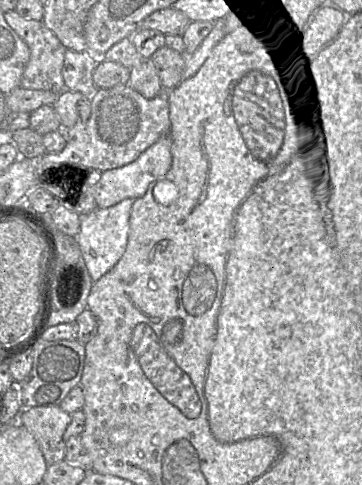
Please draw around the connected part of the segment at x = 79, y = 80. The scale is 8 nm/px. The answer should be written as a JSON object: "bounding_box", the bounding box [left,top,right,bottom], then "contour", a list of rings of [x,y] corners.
{"bounding_box":[62,49,100,96],"contour":[[[67,49],[62,68],[65,88],[80,91],[87,96],[93,95],[97,87],[93,81],[93,72],[100,57],[89,50],[75,51]]]}

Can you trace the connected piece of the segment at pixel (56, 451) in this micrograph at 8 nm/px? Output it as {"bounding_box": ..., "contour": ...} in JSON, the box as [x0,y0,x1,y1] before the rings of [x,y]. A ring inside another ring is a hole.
{"bounding_box":[17,406,71,463],"contour":[[[60,406],[23,408],[17,417],[37,441],[46,463],[65,460],[64,434],[71,422],[71,415]]]}

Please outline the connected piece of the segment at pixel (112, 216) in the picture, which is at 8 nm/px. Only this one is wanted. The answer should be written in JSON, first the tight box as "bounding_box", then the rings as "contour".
{"bounding_box":[76,198,135,283],"contour":[[[126,198],[111,207],[96,207],[90,213],[81,215],[81,226],[76,240],[93,283],[112,269],[124,254],[128,243],[129,219],[134,201],[135,199]]]}

